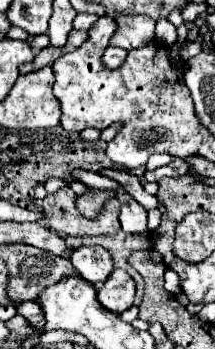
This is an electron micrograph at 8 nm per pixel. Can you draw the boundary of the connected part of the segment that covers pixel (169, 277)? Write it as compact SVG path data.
M168 267L166 268L164 274L164 287L173 295L178 295L182 292L180 287L180 279L177 273L169 269Z

